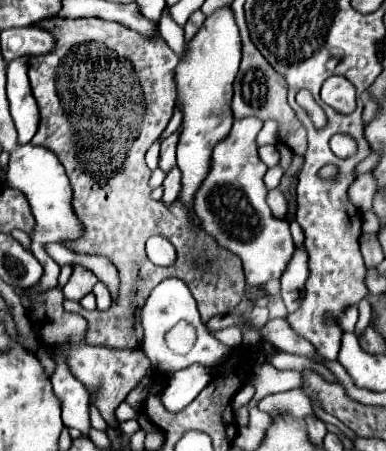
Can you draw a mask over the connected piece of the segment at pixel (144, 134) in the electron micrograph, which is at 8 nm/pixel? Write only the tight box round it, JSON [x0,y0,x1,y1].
[29,19,245,349]

